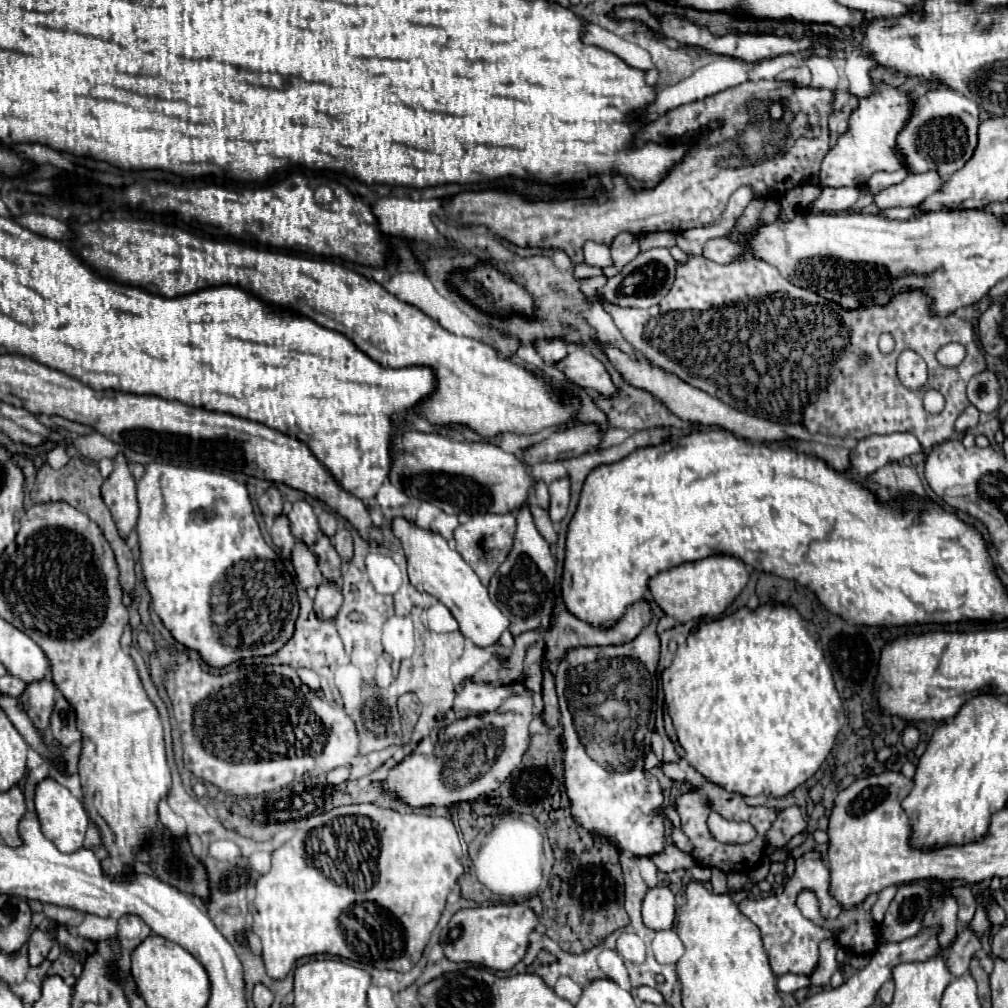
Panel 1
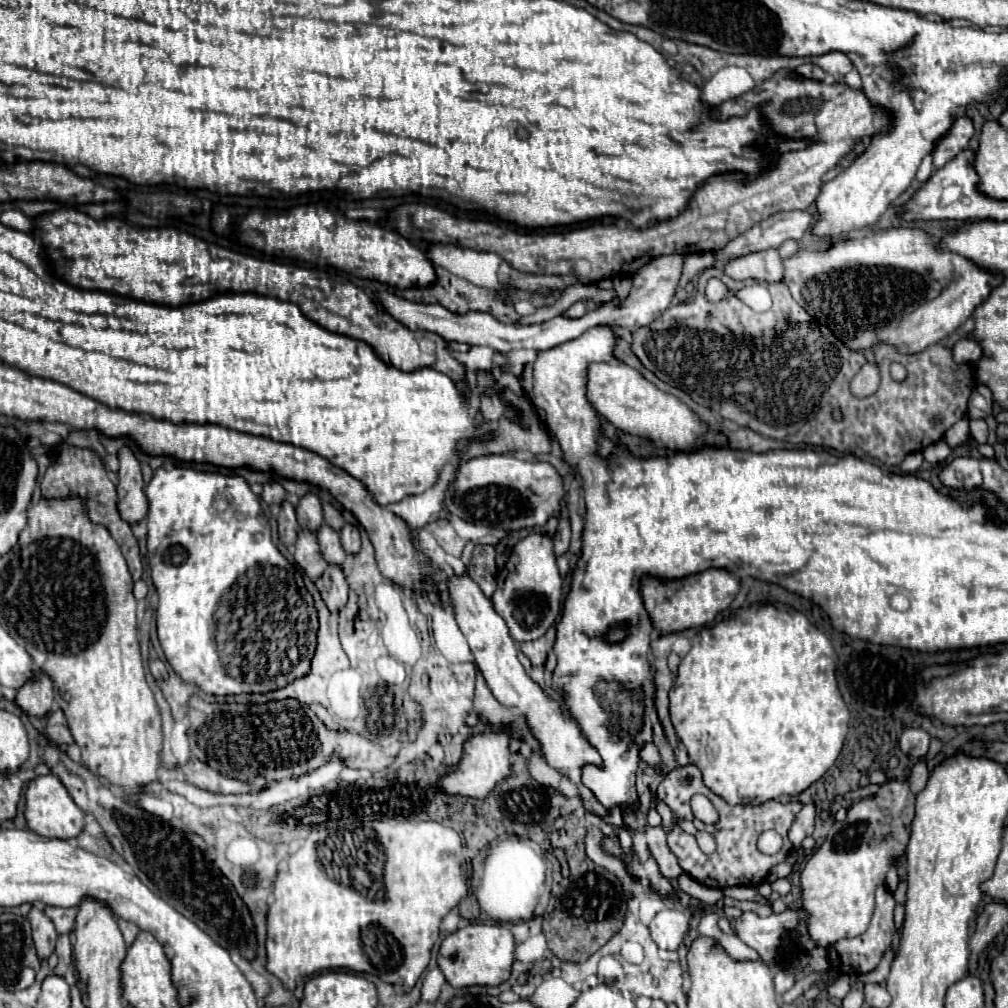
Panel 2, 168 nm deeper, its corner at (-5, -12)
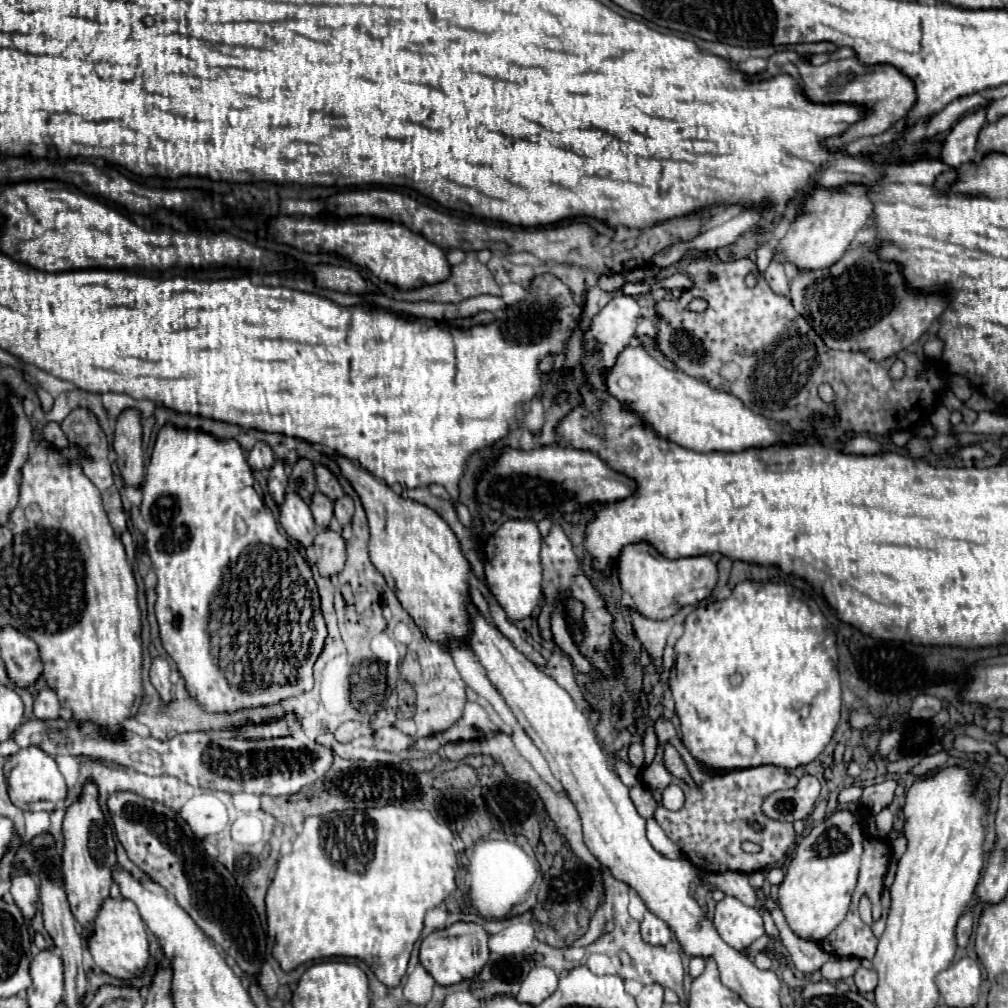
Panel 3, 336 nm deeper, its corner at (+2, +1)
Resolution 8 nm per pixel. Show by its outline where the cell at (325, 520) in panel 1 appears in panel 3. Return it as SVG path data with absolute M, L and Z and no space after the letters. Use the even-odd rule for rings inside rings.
M322 465L316 467L316 485L318 485L318 491L324 493L330 501L336 501L336 499L340 499L344 495L338 479Z

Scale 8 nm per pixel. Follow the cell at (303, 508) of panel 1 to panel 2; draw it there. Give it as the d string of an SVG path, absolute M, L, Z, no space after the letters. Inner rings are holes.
M307 492L299 504L297 504L297 520L299 526L303 530L311 530L317 532L317 528L323 524L323 510L321 510L321 502L313 492Z

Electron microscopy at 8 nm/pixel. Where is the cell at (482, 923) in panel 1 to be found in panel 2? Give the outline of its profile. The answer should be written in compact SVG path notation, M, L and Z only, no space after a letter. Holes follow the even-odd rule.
M469 924L453 934L449 934L437 954L439 970L453 988L467 986L499 986L511 974L511 964L515 958L513 934L501 924Z

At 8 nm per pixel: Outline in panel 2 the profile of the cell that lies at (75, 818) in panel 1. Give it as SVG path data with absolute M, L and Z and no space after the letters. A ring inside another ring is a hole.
M55 774L37 776L29 782L25 790L25 820L27 820L29 830L47 838L67 840L83 832L83 810L73 802L67 788Z

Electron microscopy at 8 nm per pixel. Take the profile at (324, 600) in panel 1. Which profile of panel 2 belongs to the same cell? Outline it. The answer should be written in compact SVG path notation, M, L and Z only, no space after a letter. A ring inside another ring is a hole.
M329 564L319 580L319 586L321 586L319 588L321 596L327 602L329 610L339 612L339 608L343 608L347 604L347 582L345 582L341 566Z

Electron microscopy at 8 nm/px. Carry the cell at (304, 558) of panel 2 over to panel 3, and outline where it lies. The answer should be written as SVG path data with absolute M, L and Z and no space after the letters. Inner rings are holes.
M292 491L286 495L284 505L280 507L280 523L288 537L302 543L304 547L310 547L318 533L310 507Z

